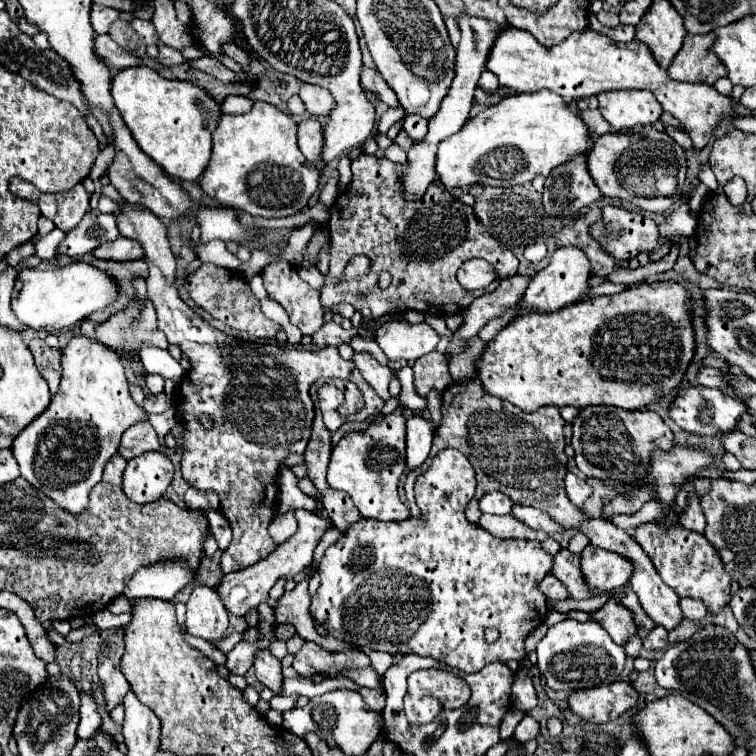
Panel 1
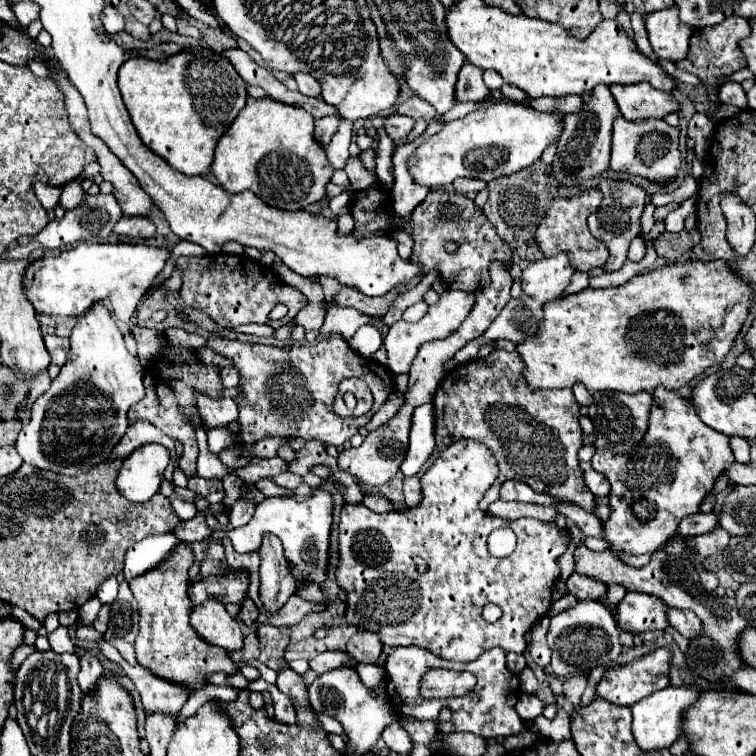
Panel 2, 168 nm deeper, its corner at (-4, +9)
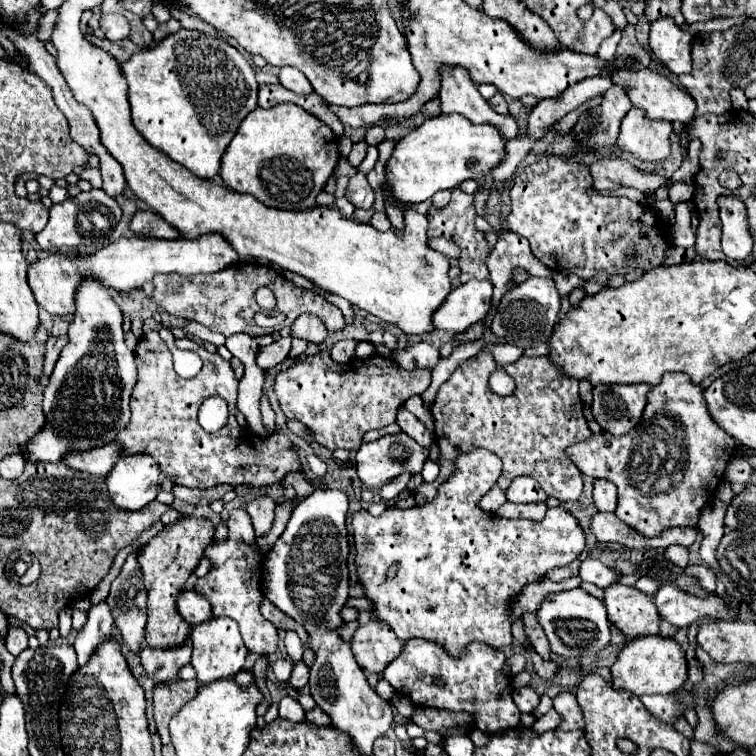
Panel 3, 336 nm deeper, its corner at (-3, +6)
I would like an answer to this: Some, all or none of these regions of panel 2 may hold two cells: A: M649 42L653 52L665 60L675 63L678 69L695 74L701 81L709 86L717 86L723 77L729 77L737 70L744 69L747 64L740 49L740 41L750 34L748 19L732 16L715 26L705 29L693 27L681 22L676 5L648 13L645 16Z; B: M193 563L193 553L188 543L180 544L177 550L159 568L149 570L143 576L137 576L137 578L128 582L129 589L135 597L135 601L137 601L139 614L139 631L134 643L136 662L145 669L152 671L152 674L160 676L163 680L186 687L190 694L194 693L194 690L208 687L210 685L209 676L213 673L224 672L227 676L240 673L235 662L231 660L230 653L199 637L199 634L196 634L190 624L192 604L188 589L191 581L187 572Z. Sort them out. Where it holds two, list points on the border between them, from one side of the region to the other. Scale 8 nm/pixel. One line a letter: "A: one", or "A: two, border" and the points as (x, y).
A: two, border (694, 29), (689, 38), (686, 55), (674, 62)
B: one

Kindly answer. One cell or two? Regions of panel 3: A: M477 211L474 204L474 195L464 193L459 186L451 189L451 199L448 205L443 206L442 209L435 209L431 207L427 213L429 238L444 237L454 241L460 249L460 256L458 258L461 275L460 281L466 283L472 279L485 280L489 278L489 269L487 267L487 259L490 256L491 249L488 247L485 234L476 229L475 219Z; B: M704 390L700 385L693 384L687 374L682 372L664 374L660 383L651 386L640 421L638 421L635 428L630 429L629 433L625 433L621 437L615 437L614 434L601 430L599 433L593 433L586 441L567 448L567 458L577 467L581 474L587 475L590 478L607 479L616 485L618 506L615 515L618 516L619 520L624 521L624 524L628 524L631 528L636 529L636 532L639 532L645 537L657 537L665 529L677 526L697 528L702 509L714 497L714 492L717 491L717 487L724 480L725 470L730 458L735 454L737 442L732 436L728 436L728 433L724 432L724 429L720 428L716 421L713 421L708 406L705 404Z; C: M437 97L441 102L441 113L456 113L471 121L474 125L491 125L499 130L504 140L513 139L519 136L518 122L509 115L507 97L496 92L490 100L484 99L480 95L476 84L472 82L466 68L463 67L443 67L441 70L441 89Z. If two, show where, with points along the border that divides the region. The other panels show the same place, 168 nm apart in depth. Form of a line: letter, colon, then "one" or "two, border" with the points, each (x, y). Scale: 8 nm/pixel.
A: one
B: one
C: two, border (489, 100), (488, 103), (498, 113), (508, 114)

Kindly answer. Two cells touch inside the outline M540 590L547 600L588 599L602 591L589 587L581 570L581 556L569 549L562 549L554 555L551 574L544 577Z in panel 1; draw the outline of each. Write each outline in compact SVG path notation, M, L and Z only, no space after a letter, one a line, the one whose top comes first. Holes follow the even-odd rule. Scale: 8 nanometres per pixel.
M562 549L554 555L554 566L551 571L569 592L570 599L588 599L600 595L602 591L589 587L581 570L581 556L569 549Z
M549 574L544 577L540 583L540 590L544 592L547 600L565 600L569 598L569 592L565 588L565 584L561 583L555 575Z

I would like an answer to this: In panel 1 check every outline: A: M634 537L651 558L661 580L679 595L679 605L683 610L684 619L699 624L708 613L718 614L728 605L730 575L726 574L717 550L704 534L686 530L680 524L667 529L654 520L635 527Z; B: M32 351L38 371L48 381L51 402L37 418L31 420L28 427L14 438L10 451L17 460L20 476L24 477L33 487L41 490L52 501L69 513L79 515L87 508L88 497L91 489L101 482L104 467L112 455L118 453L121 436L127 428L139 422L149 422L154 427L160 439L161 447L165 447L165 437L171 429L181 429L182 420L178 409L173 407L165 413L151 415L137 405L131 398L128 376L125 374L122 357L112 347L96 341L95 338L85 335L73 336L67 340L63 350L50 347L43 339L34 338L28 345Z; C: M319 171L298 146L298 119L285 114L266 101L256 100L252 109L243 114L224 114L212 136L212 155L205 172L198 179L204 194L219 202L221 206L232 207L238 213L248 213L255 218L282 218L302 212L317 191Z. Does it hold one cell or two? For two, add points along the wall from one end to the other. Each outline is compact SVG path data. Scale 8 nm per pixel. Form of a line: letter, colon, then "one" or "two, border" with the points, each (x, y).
A: two, border (680, 598), (682, 596), (698, 598), (704, 603), (708, 612)
B: two, border (62, 350), (59, 384), (56, 391), (52, 394)
C: one

